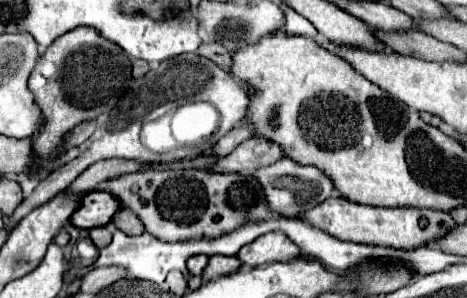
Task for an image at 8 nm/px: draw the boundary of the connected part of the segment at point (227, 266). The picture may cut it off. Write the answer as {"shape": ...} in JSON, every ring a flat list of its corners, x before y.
{"shape":[[212,256,204,274,202,274,202,280,208,282,208,280,214,280,218,276,224,276,224,274,232,274,240,268,240,260,236,256,232,258,226,258,226,256]]}

